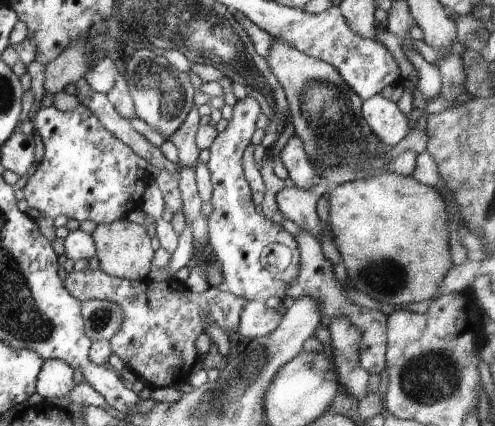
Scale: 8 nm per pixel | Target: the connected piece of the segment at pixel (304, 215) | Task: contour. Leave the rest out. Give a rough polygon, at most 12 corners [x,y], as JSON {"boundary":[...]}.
{"boundary":[[284,187],[276,202],[284,218],[320,240],[327,224],[316,213],[325,192]]}

